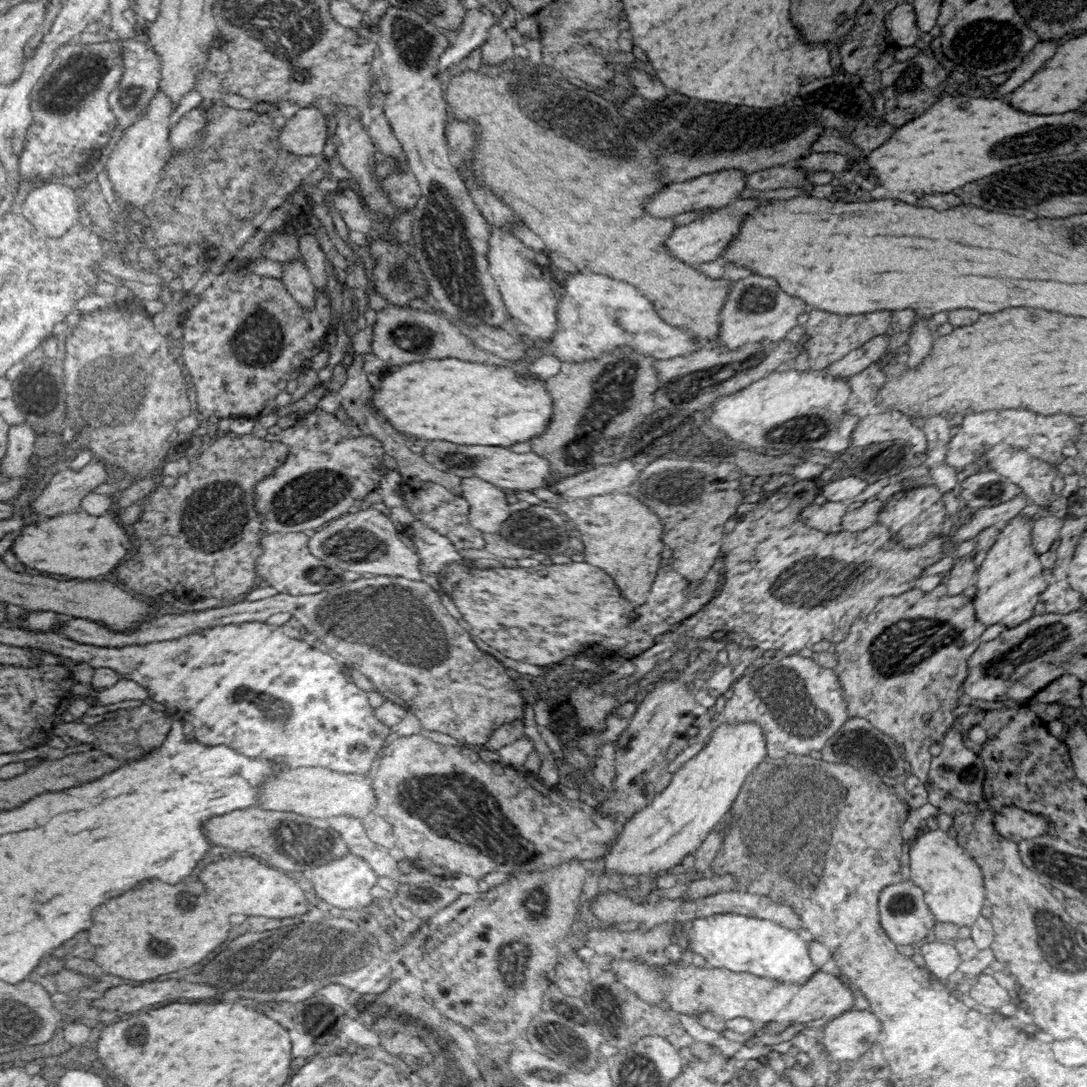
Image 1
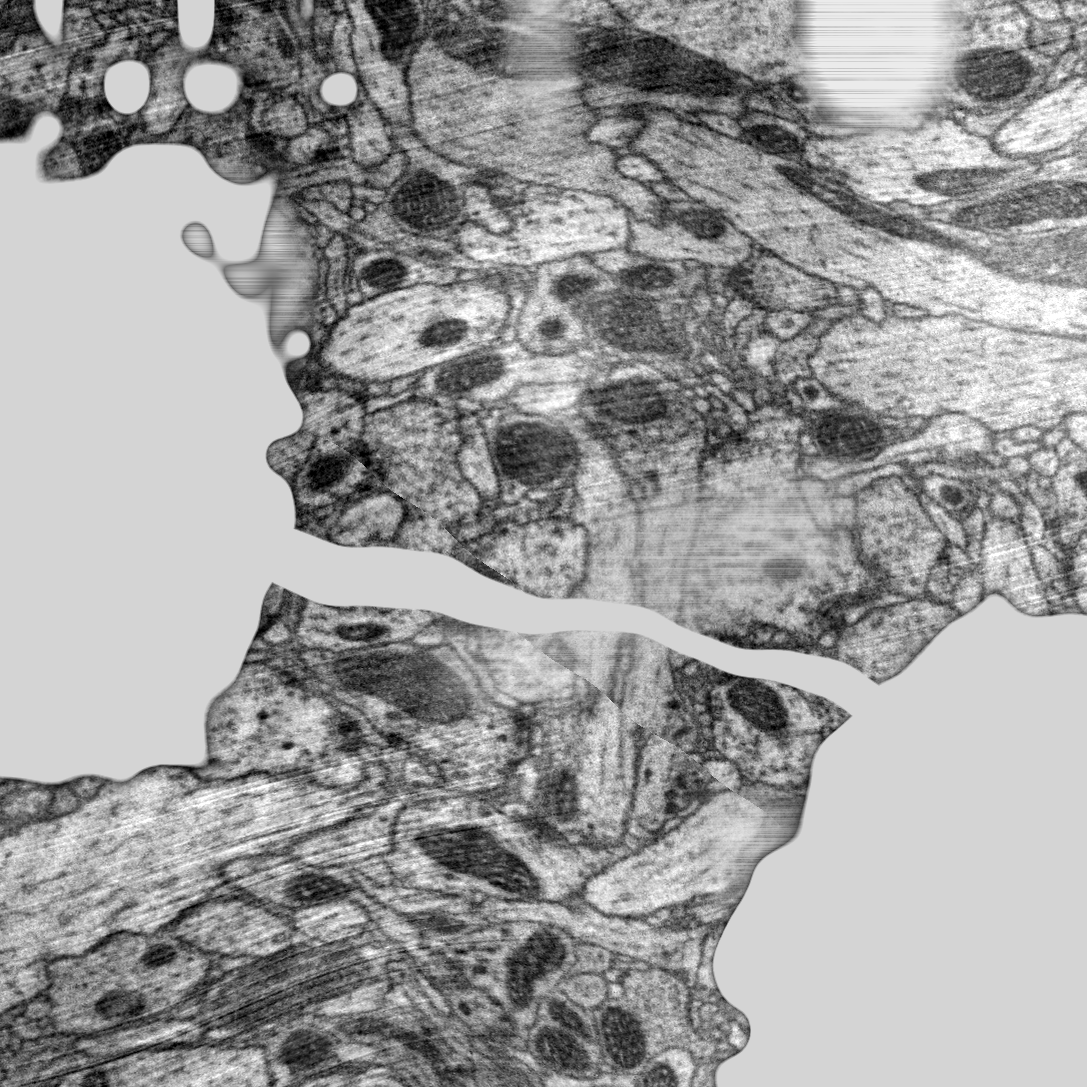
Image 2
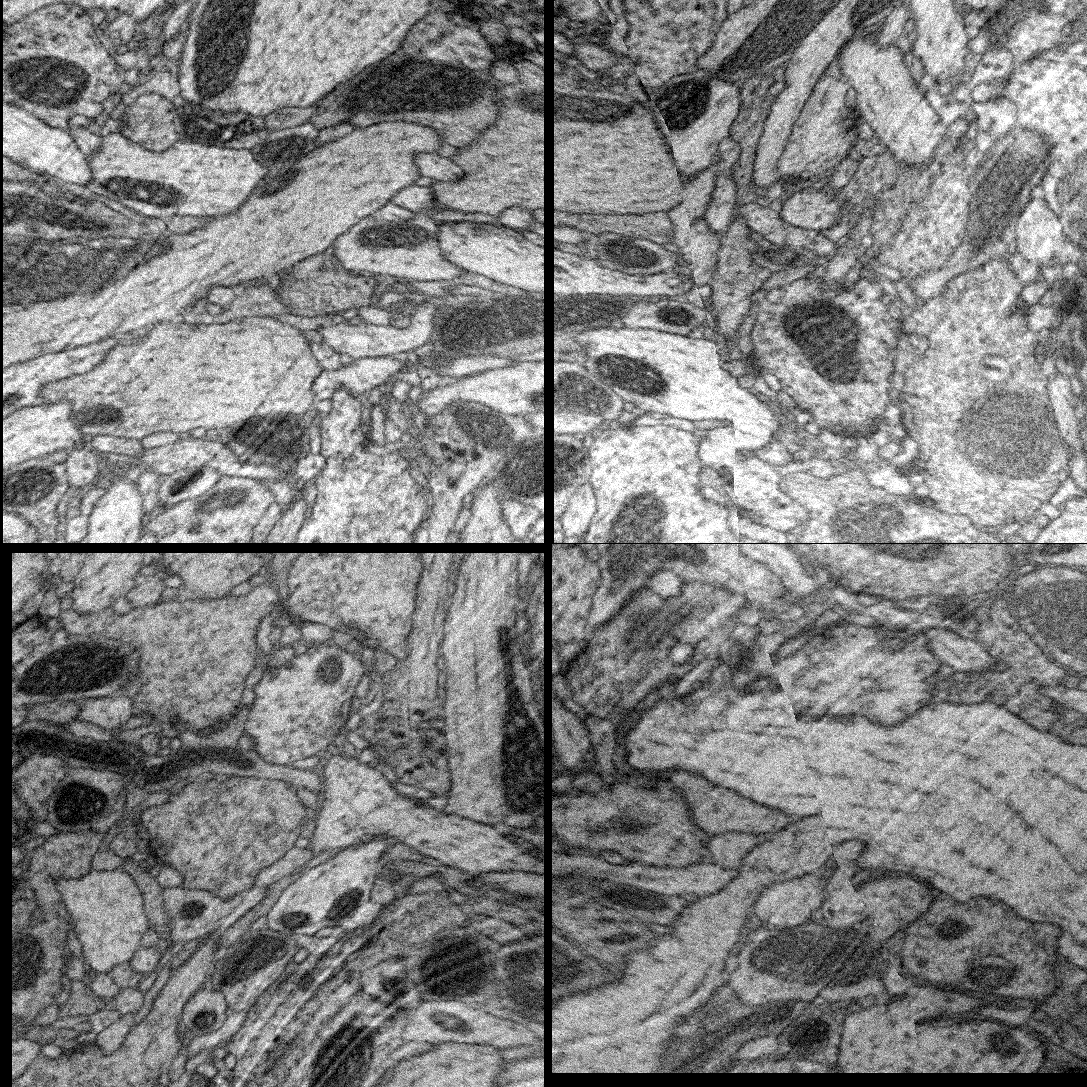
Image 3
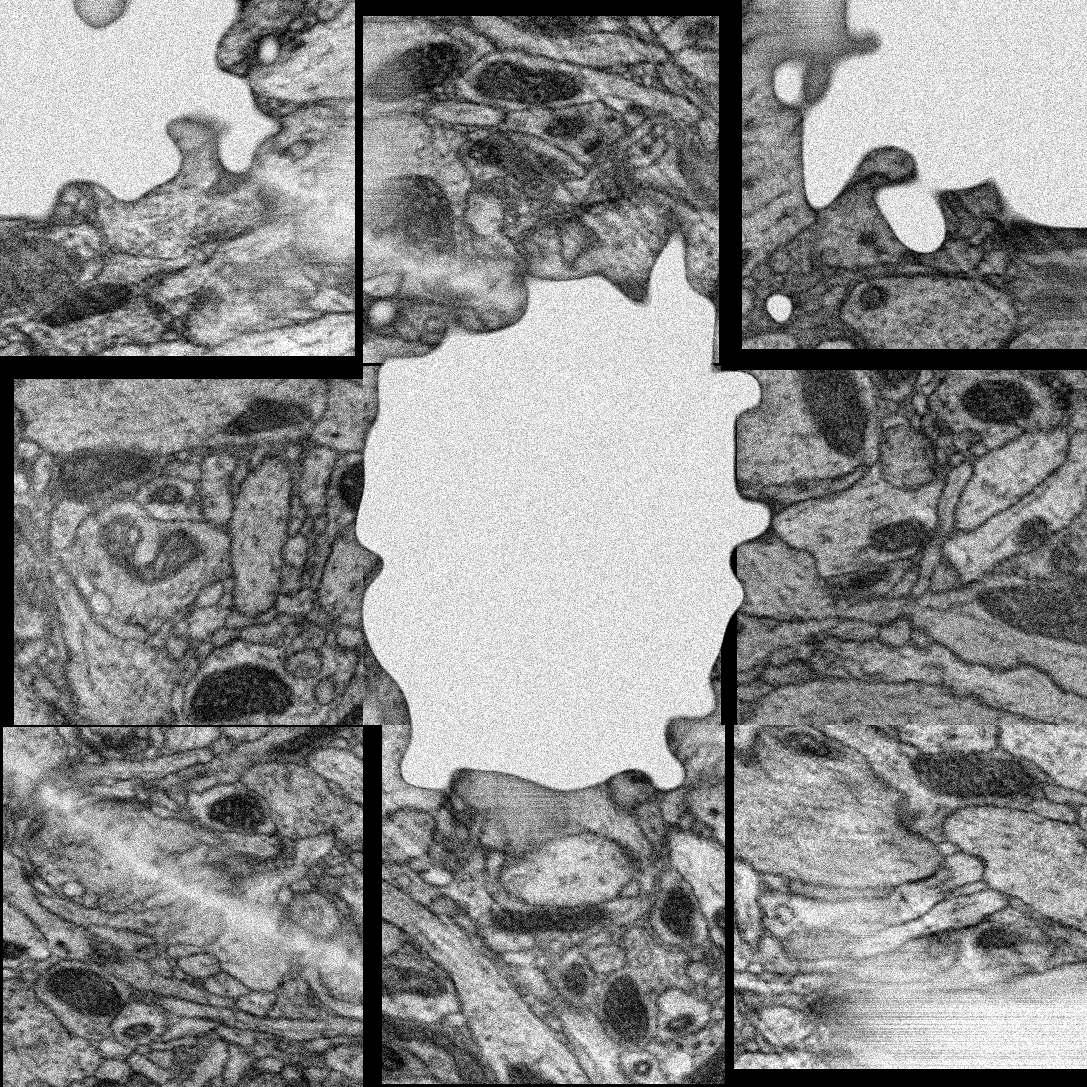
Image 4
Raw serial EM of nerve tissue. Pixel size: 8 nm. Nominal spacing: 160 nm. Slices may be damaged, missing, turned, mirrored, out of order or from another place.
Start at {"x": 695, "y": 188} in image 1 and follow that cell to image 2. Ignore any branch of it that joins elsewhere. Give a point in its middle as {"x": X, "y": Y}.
{"x": 613, "y": 133}

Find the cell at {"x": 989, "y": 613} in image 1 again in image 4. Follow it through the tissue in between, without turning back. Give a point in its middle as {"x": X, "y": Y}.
{"x": 261, "y": 516}

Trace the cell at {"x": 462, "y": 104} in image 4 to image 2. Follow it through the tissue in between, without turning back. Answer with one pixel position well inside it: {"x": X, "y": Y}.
{"x": 543, "y": 400}

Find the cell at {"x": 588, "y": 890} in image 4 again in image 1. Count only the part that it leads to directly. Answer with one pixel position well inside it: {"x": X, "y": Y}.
{"x": 702, "y": 792}

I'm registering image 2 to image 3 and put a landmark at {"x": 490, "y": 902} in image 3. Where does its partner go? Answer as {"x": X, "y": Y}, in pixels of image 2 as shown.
{"x": 589, "y": 951}

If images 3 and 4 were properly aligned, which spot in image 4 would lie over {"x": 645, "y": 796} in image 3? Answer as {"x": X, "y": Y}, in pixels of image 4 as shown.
{"x": 439, "y": 810}

